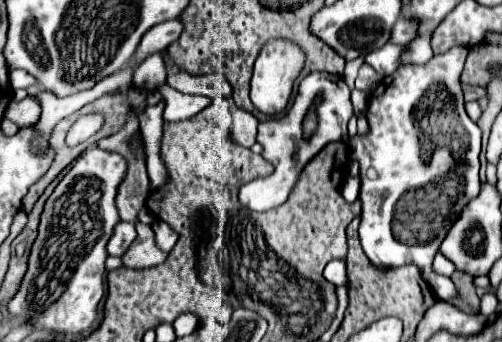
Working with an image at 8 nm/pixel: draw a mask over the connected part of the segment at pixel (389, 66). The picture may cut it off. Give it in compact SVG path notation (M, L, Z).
M387 43L385 47L369 53L369 55L365 57L365 61L367 61L371 67L375 67L375 71L377 71L379 75L393 75L393 73L401 67L399 59L401 59L403 51L405 51L405 45Z

